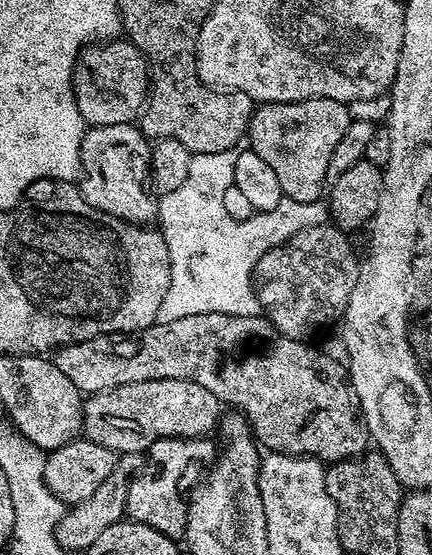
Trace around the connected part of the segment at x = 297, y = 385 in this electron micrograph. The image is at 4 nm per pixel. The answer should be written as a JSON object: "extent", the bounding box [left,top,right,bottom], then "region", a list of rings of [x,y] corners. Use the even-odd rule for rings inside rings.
{"extent":[54,312,370,464],"region":[[[206,312],[198,316],[182,316],[182,320],[156,321],[152,326],[147,326],[144,330],[137,330],[134,334],[103,334],[102,336],[94,336],[90,340],[82,340],[69,346],[61,346],[55,351],[54,361],[58,372],[66,372],[66,376],[74,383],[74,388],[78,388],[80,393],[85,396],[97,394],[100,390],[118,388],[122,384],[134,384],[142,380],[190,380],[194,384],[202,384],[202,388],[210,388],[210,392],[214,392],[214,396],[218,396],[225,407],[239,408],[252,427],[252,433],[257,443],[265,451],[277,454],[315,456],[325,464],[340,462],[344,458],[356,458],[369,449],[370,439],[368,425],[364,422],[364,413],[360,407],[360,401],[348,376],[347,365],[343,361],[335,362],[330,355],[315,350],[312,345],[311,341],[299,342],[282,336],[264,316],[230,316],[218,312]]]}

